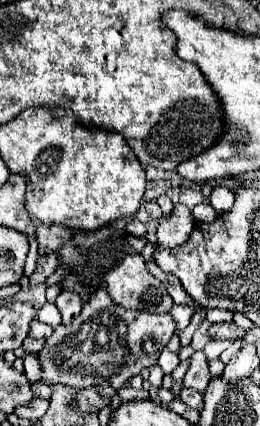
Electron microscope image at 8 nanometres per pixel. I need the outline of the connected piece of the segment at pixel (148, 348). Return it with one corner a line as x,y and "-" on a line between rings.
99,287
83,305
81,313
69,323
61,323
47,339
41,351
43,379
49,385
69,385
75,389
87,389
99,383
107,383
113,389
141,373
145,367
153,367
161,355
161,349
169,343
177,325
171,313
149,313
125,309
113,303
105,287

